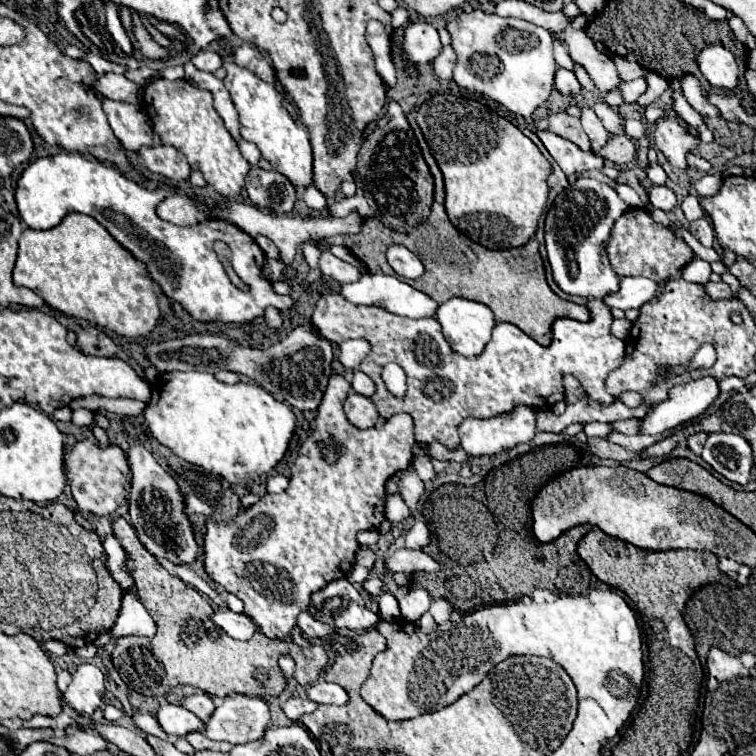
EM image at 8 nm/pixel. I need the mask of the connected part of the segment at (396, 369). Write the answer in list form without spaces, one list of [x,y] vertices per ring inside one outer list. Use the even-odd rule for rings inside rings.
[[[387,364],[383,368],[383,382],[385,386],[389,388],[391,394],[403,398],[407,386],[405,386],[405,374],[403,374],[403,368],[399,364]]]

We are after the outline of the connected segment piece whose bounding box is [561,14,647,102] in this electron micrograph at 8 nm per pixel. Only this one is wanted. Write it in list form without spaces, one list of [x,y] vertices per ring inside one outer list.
[[[579,14],[561,32],[561,38],[569,48],[571,60],[587,70],[587,74],[591,76],[591,80],[595,82],[595,86],[601,92],[609,92],[611,88],[621,88],[625,102],[637,102],[637,98],[647,90],[647,80],[641,78],[641,90],[633,90],[635,82],[621,84],[613,60],[607,54],[599,52],[595,48],[595,42],[587,36],[587,32],[585,32],[587,24],[589,24],[589,16]]]

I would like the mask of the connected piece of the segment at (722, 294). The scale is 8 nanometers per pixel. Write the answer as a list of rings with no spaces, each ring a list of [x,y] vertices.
[[[707,282],[707,284],[705,284],[705,292],[707,292],[711,298],[715,298],[715,300],[733,298],[731,286],[725,284],[725,282]]]

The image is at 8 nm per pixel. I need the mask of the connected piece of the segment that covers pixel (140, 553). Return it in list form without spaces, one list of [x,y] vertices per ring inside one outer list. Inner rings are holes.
[[[119,518],[113,524],[113,534],[119,544],[131,556],[129,568],[133,570],[133,578],[139,586],[141,604],[153,616],[157,624],[155,638],[131,638],[129,654],[133,658],[133,666],[139,672],[141,680],[151,688],[155,696],[167,694],[173,686],[189,684],[211,696],[227,696],[231,692],[247,694],[247,696],[279,696],[285,690],[285,676],[277,664],[279,648],[275,638],[263,636],[261,650],[261,634],[247,642],[231,638],[223,628],[219,628],[213,620],[211,604],[191,586],[187,586],[181,578],[167,572],[139,542],[131,524],[125,518]],[[165,640],[165,648],[163,648]]]

